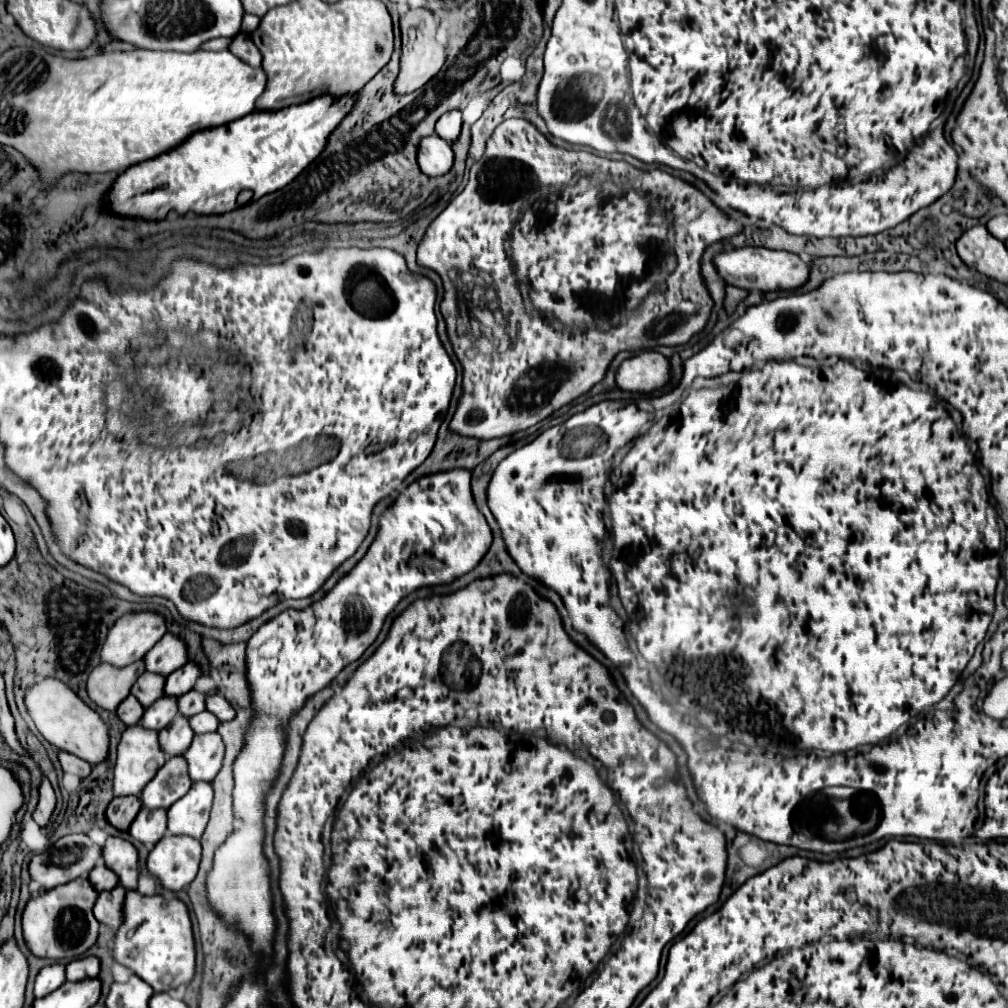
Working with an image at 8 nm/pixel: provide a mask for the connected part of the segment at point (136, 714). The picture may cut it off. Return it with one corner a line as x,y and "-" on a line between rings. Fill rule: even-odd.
130,694
120,706
118,706
118,716
122,718
122,722
126,724
126,726
132,726
132,724
138,724
140,722
140,718
142,718
142,714
144,714
144,708
140,706
140,702

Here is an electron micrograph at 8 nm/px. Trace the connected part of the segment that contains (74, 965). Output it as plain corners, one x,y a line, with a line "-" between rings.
86,956
80,960
74,960
66,966
66,978
70,982
80,982
86,978
96,978
100,972
100,960
96,956

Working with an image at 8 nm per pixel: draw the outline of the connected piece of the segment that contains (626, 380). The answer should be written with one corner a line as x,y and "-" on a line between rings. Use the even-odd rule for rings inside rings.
642,352
626,360
616,372
616,384
630,392
652,392
670,380
670,360
660,352

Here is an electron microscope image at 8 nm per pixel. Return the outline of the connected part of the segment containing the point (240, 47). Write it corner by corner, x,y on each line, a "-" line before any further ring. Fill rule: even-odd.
240,32
233,39
229,46
230,52
234,52
235,56
240,56
246,64
252,67
261,66
262,55
249,35

